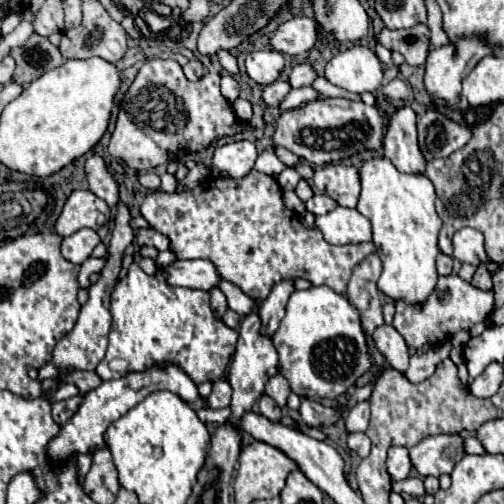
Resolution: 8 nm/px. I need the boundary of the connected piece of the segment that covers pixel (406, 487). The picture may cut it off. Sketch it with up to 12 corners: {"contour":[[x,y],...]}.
{"contour":[[405,478],[393,484],[395,492],[413,498],[425,494],[421,478]]}

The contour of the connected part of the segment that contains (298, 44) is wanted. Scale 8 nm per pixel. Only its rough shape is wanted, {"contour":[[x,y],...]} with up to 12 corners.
{"contour":[[307,16],[283,22],[269,38],[289,56],[309,52],[317,22]]}

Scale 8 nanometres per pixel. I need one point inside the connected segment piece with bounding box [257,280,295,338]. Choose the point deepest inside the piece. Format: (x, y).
(272, 310)

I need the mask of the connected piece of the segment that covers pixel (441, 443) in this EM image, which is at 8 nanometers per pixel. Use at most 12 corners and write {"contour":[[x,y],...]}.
{"contour":[[459,434],[429,436],[409,448],[421,476],[451,474],[463,456]]}

